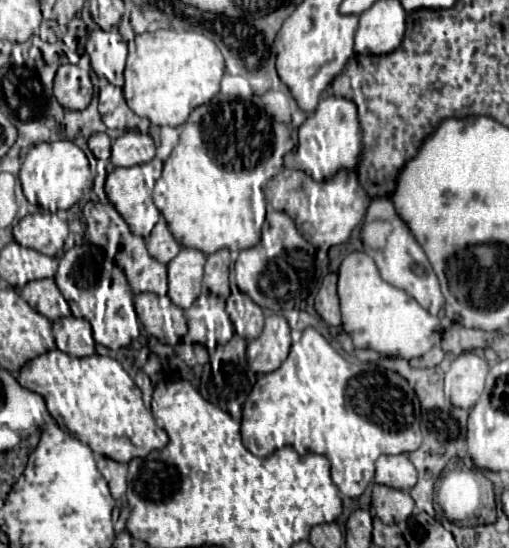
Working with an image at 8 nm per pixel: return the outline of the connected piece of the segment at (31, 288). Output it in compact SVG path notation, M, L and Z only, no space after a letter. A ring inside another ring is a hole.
M53 279L29 281L21 289L21 297L29 303L29 307L45 315L49 321L71 315L70 307Z

